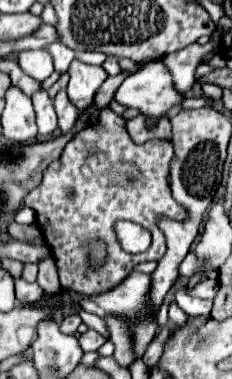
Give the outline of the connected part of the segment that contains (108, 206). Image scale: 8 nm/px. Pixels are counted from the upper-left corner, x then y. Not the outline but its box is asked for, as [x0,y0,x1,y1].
[24,108,188,294]

